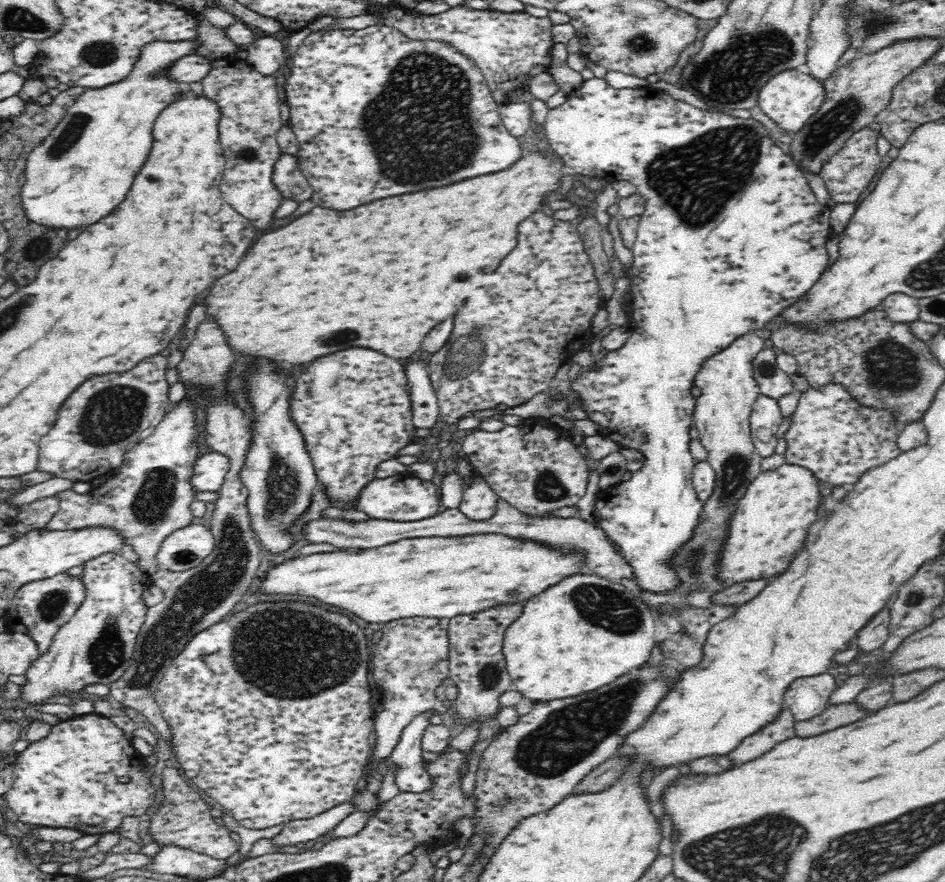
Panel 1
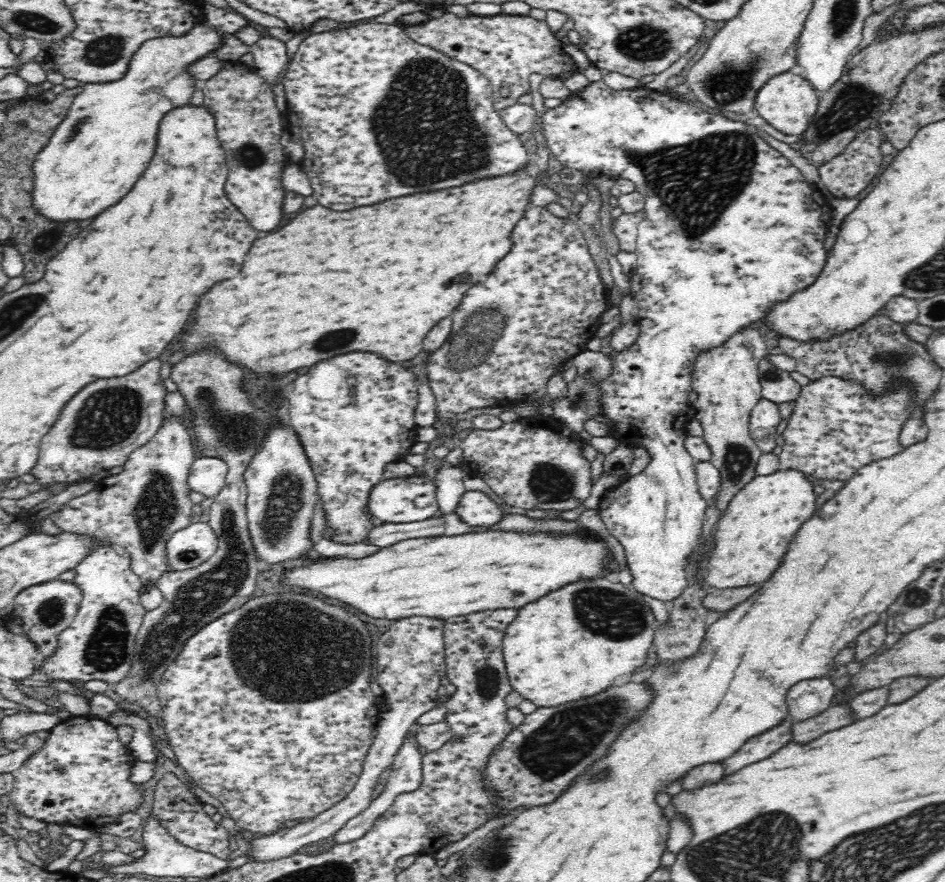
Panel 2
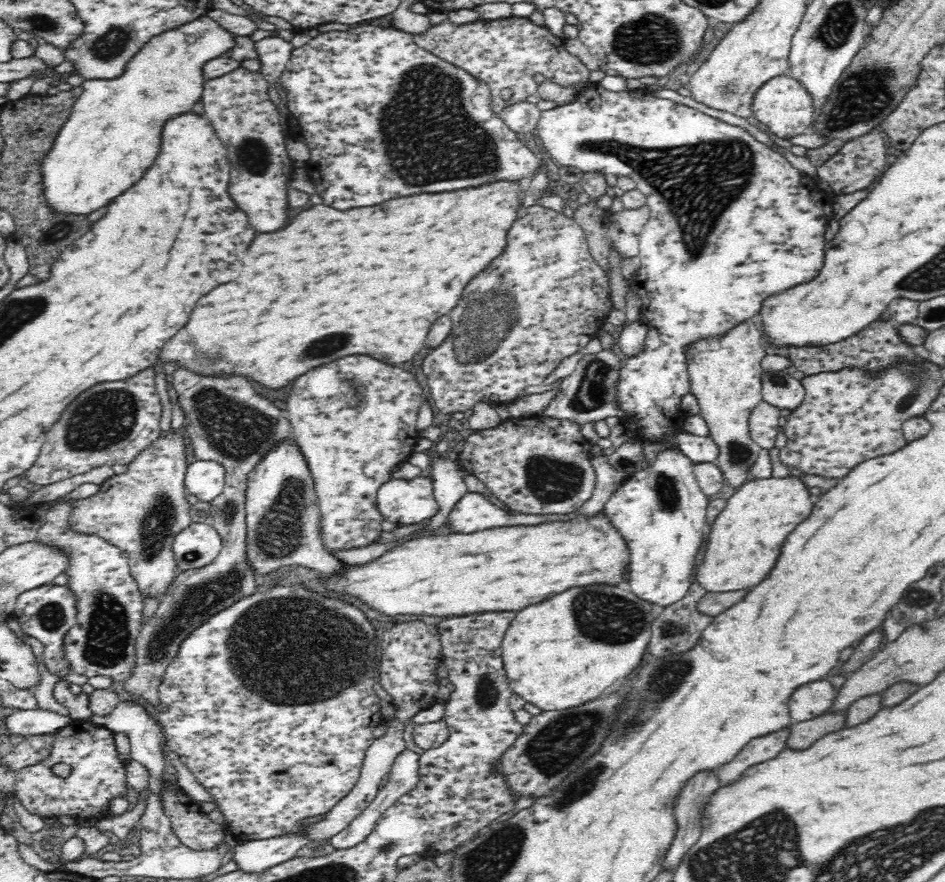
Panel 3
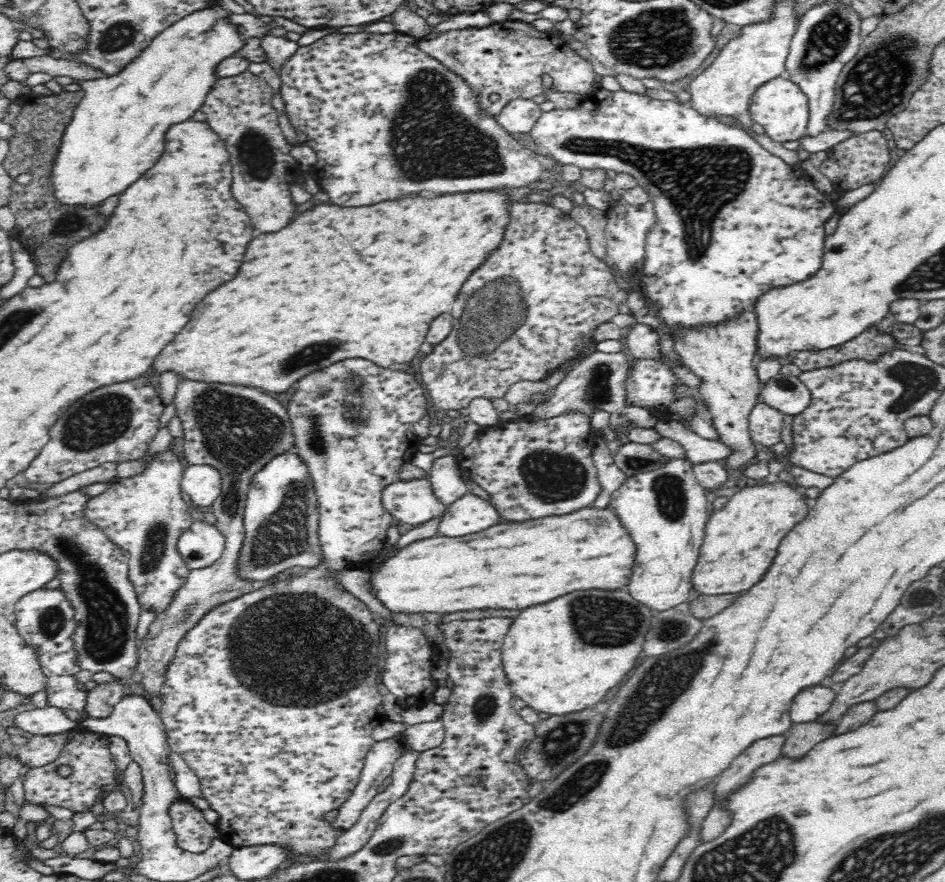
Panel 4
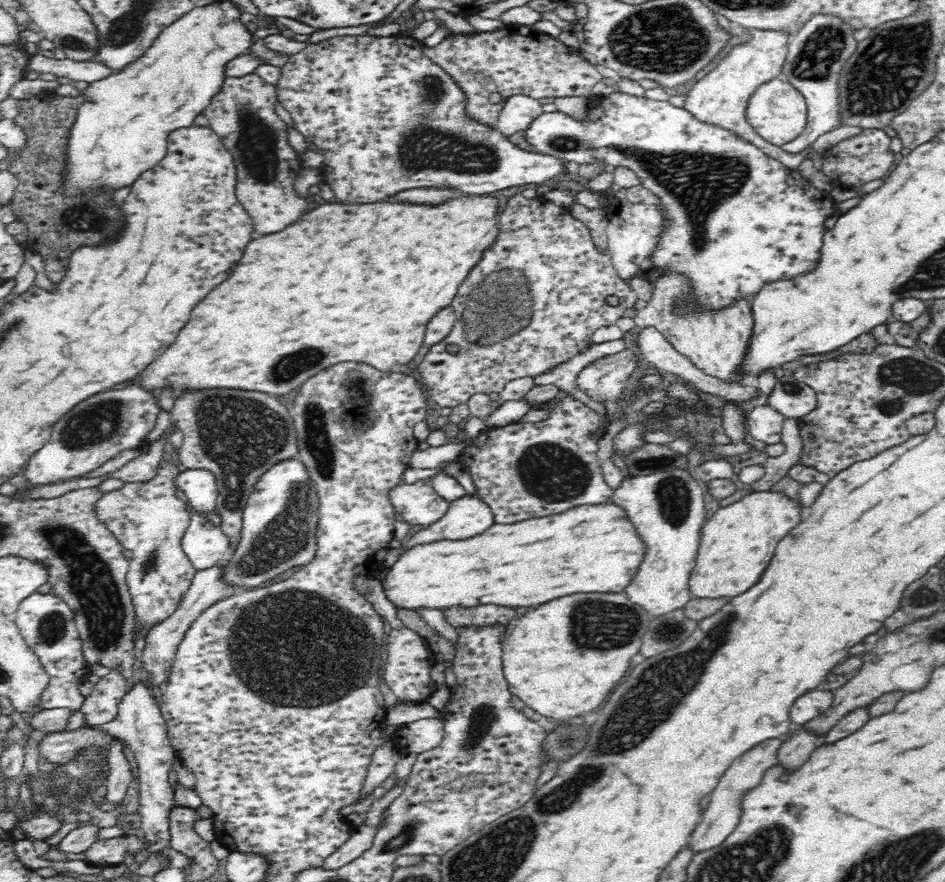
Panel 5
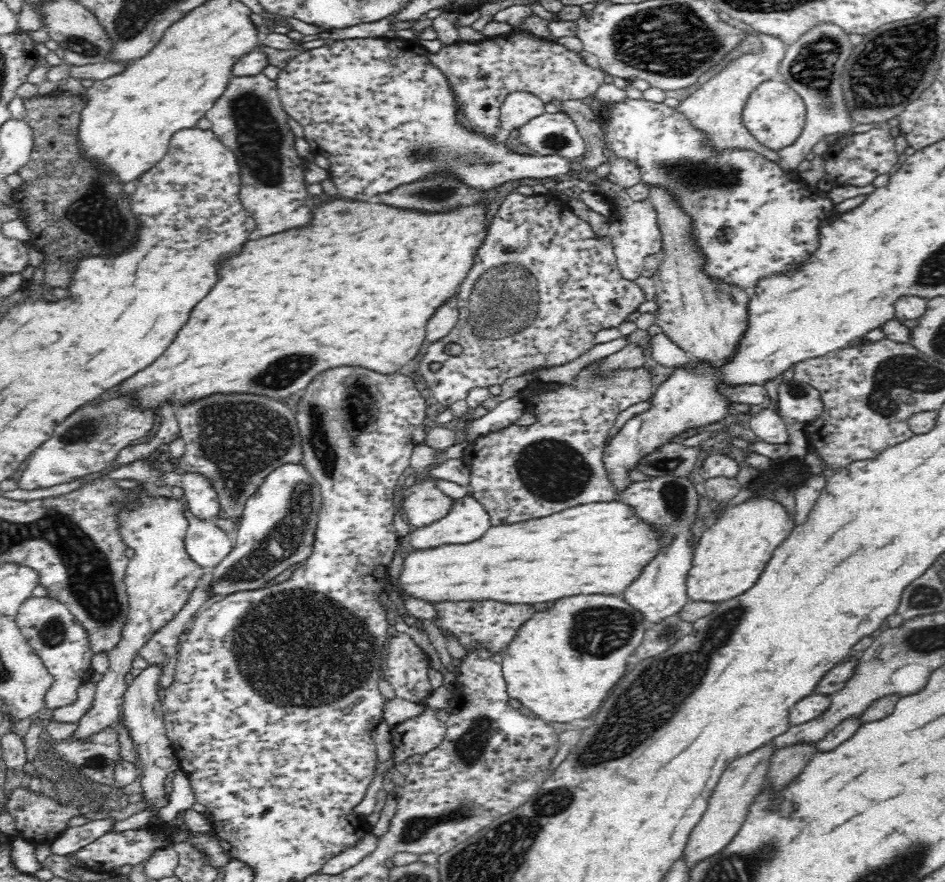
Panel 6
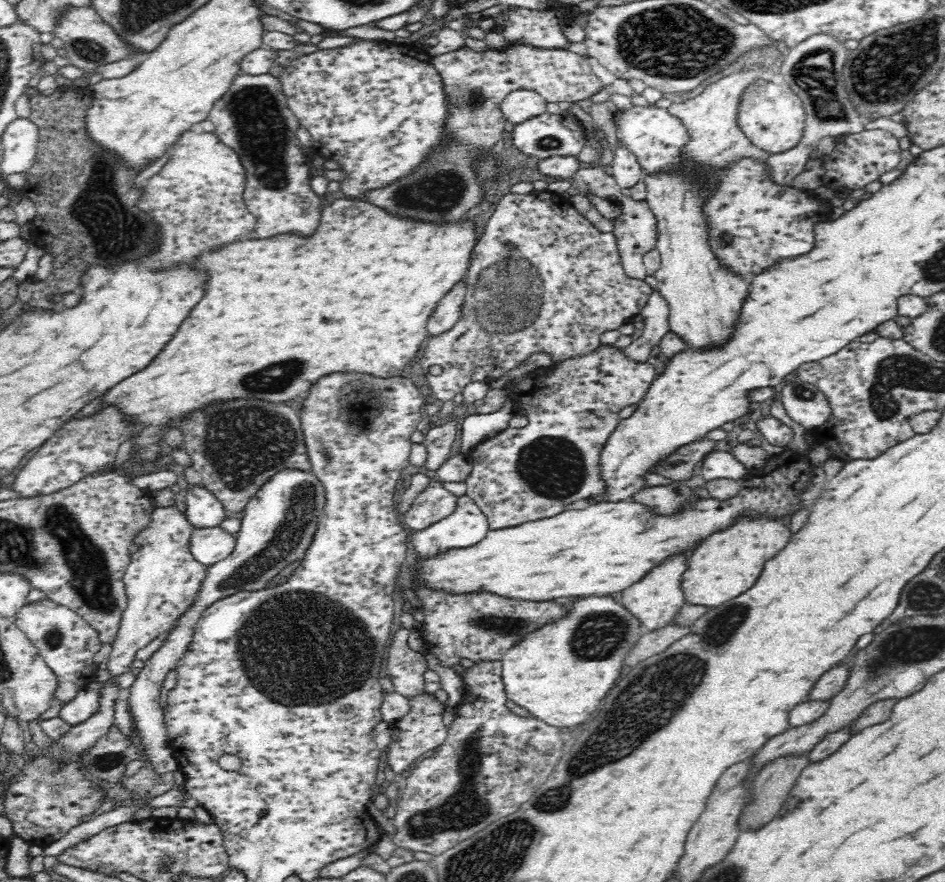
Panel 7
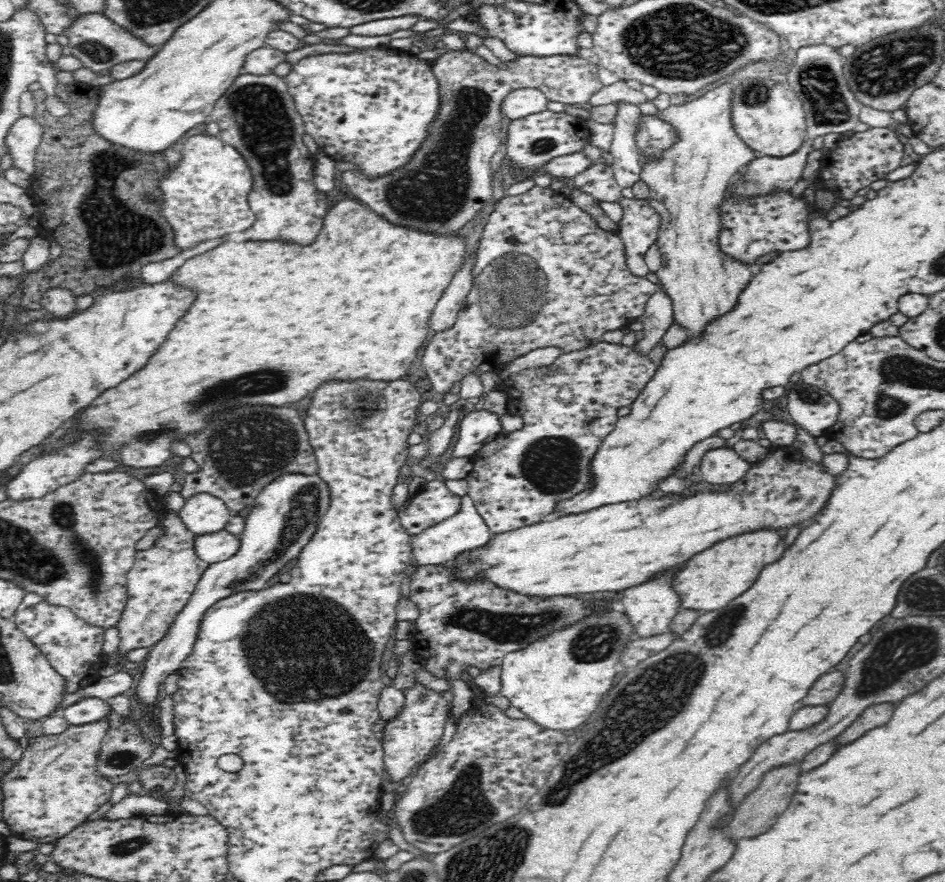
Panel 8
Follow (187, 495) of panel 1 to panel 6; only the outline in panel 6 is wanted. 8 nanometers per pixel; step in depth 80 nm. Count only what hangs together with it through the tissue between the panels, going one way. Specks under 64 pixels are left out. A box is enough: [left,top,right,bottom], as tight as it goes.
[70,487,208,740]

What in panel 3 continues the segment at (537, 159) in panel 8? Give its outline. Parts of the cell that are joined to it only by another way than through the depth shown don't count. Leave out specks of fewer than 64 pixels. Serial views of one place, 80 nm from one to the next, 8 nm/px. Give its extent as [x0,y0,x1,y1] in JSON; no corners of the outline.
[533,83,833,444]

